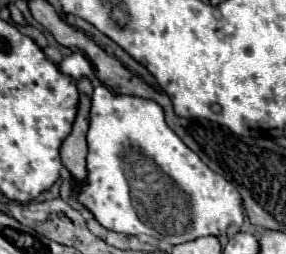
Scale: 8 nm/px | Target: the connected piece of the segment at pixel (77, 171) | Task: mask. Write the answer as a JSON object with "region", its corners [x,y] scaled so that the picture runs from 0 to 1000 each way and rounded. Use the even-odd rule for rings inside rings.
{"region":[[[280,374],[280,413],[273,413],[273,469],[259,476],[252,524],[217,571],[217,642],[224,657],[252,681],[252,697],[273,720],[301,720],[301,516],[315,492],[315,382]]]}

